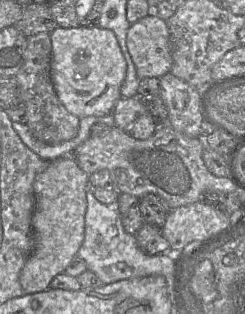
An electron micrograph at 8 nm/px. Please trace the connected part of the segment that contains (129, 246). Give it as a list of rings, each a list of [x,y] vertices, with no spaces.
[[[88,182],[84,239],[76,257],[83,260],[87,269],[93,272],[104,285],[125,279],[160,275],[167,279],[169,289],[172,290],[178,269],[178,263],[173,261],[172,255],[168,253],[147,255],[141,251],[137,246],[136,237],[123,228],[118,201],[111,204],[100,203],[94,197],[92,189]]]

